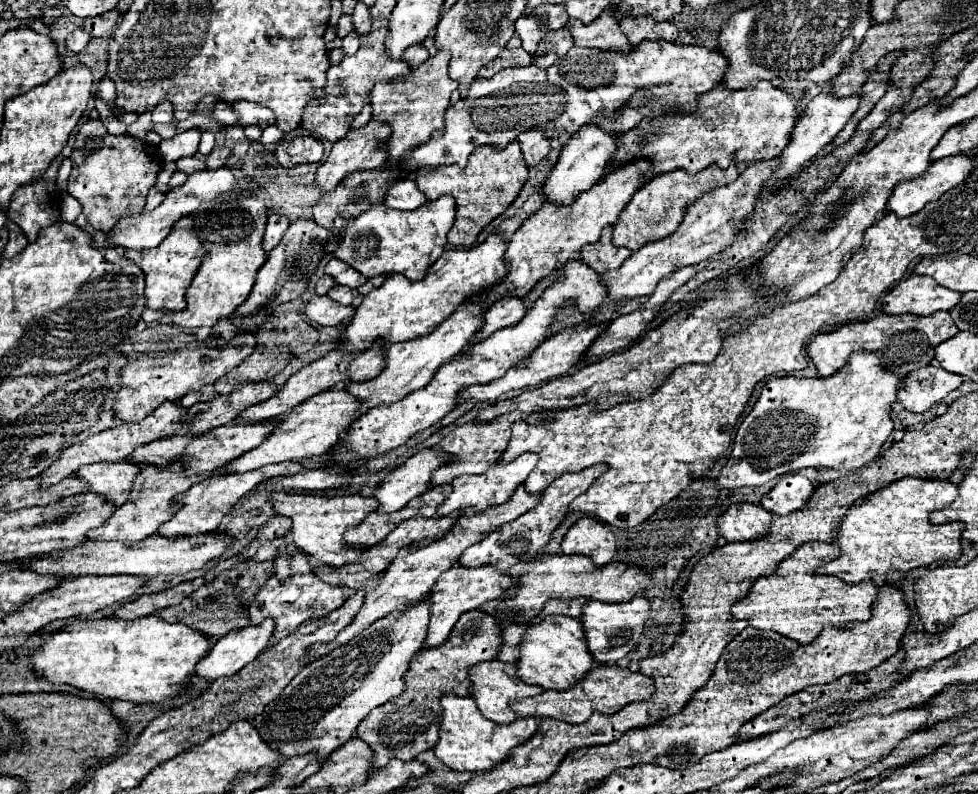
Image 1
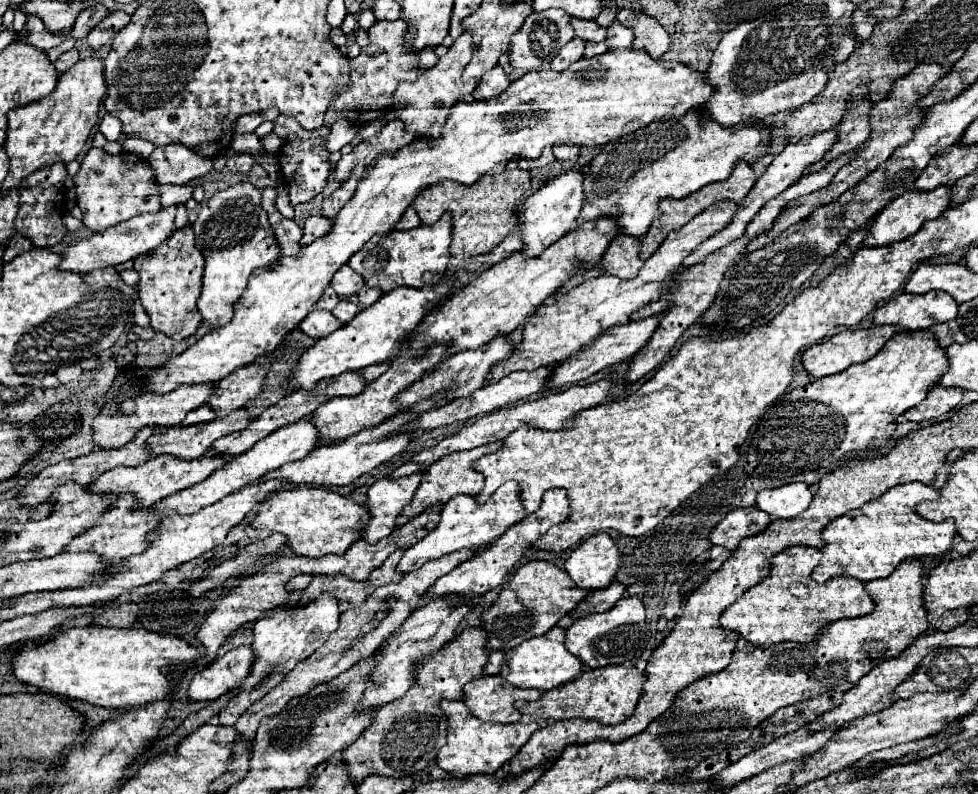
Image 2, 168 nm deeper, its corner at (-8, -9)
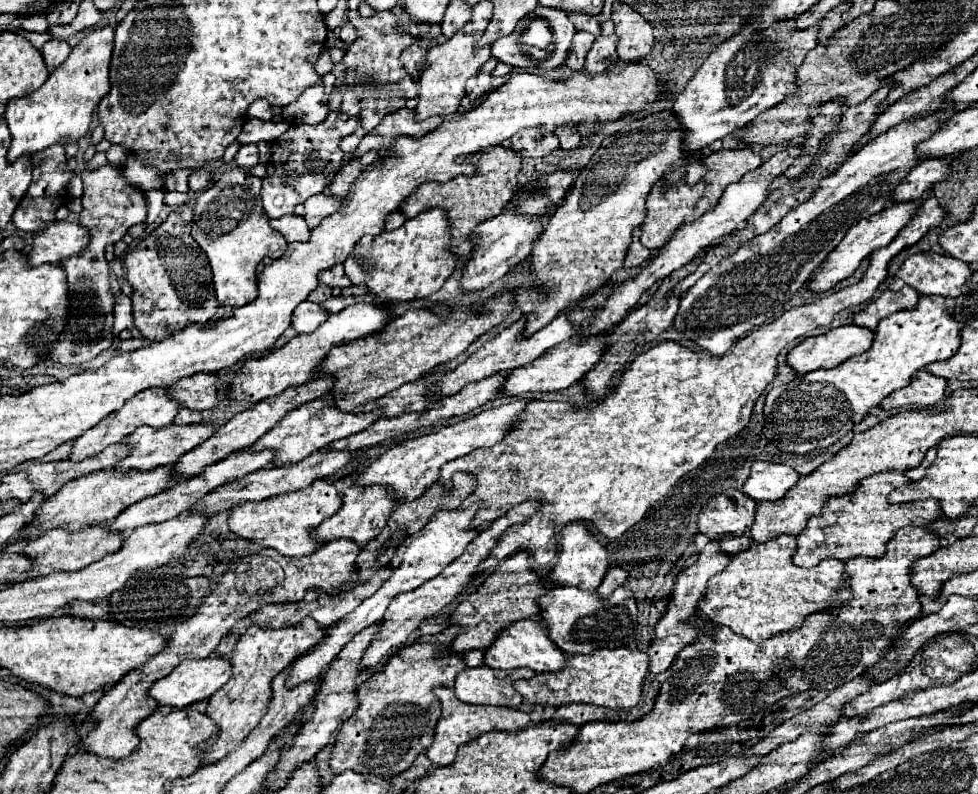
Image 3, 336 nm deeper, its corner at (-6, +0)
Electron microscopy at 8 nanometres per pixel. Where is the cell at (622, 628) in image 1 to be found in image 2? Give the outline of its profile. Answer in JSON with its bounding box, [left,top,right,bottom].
[566,597,646,669]

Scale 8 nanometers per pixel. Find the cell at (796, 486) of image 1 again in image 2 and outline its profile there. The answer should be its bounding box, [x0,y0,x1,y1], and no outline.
[756,483,812,519]

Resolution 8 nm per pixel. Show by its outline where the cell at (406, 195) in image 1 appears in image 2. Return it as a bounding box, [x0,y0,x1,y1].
[396,205,422,229]

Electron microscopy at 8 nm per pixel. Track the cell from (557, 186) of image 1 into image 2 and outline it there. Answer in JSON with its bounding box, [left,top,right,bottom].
[520,169,584,257]

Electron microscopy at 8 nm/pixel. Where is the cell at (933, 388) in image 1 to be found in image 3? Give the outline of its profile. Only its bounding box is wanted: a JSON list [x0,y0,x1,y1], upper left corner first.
[880,370,946,408]

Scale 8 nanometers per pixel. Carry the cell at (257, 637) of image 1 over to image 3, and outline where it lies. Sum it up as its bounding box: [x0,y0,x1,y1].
[148,658,230,708]

